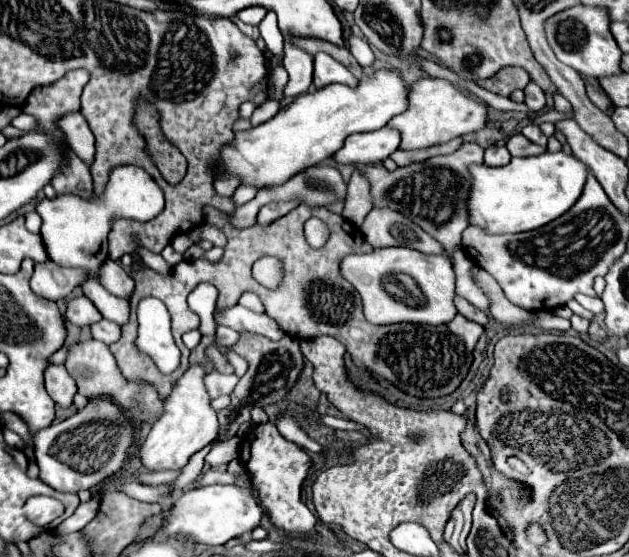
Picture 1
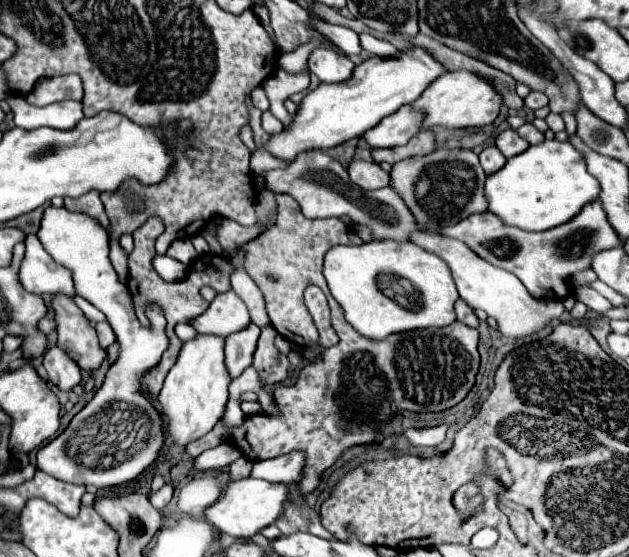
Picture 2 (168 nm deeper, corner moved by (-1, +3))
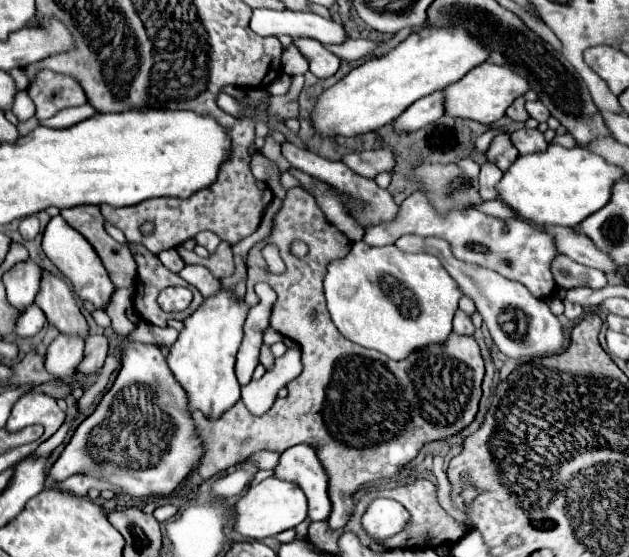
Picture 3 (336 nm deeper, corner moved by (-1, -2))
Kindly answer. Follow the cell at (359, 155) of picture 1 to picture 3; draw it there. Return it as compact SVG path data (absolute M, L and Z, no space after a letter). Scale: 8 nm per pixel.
M442 91L430 93L416 103L412 103L396 121L398 129L420 129L422 125L428 125L430 121L438 121L446 113L444 109L444 95Z

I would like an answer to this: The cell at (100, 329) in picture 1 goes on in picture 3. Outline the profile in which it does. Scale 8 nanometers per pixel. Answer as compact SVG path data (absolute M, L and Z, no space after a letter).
M90 335L86 339L86 349L84 349L84 359L78 365L80 375L94 375L102 369L104 359L108 353L108 341L104 335Z

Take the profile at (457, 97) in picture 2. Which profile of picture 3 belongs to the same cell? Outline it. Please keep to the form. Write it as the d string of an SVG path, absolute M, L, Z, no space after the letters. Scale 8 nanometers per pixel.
M482 63L482 65L474 67L470 73L466 73L460 81L456 81L454 85L444 89L446 115L466 117L466 119L474 119L478 123L492 125L506 113L506 109L514 103L514 99L522 97L528 89L530 89L530 83L524 77L520 77L518 73L514 73L510 67Z

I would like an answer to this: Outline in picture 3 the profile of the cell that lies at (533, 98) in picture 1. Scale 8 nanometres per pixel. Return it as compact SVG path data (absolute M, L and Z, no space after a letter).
M528 101L528 103L526 103L526 111L528 111L528 115L530 115L532 119L536 119L538 123L548 121L548 117L550 117L550 111L548 111L540 101Z

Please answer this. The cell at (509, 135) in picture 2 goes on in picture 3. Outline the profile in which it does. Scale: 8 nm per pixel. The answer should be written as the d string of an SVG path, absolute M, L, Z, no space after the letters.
M496 135L490 143L490 149L486 151L486 161L494 163L500 171L508 171L510 165L518 159L518 149L512 145L508 135Z

